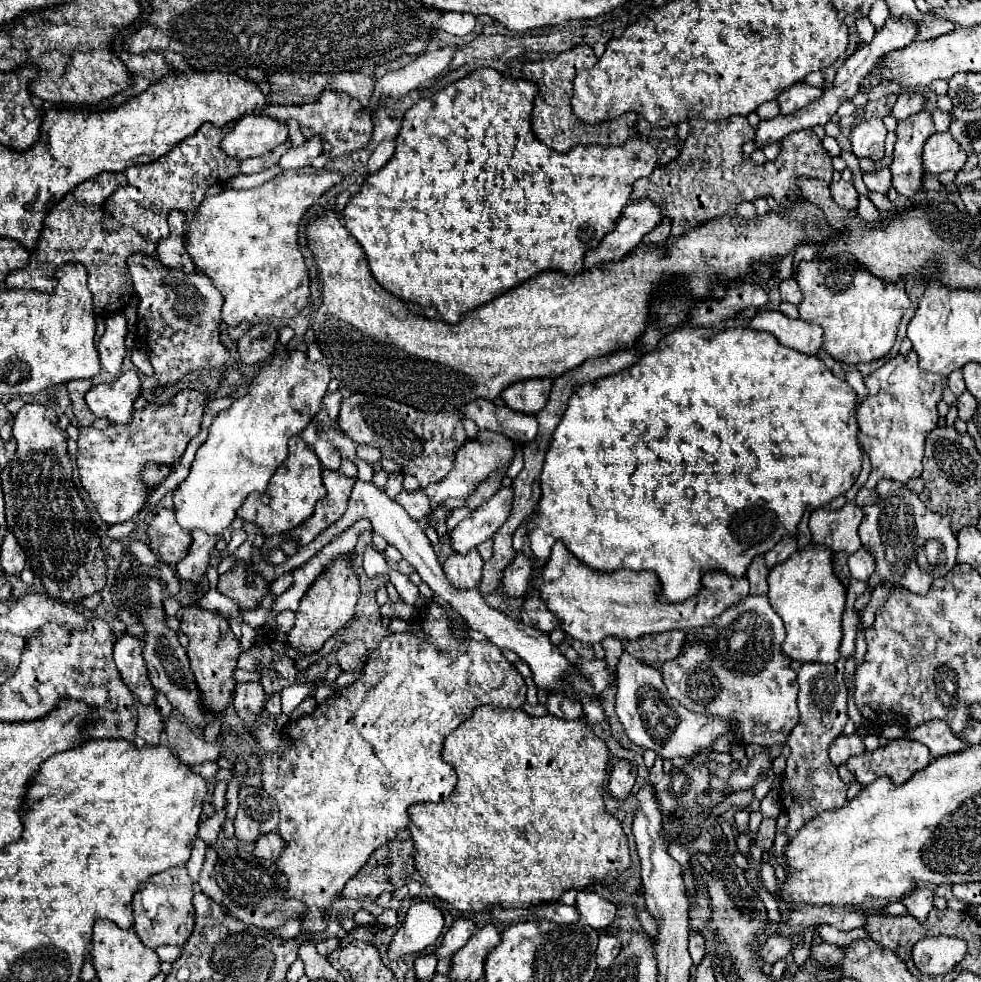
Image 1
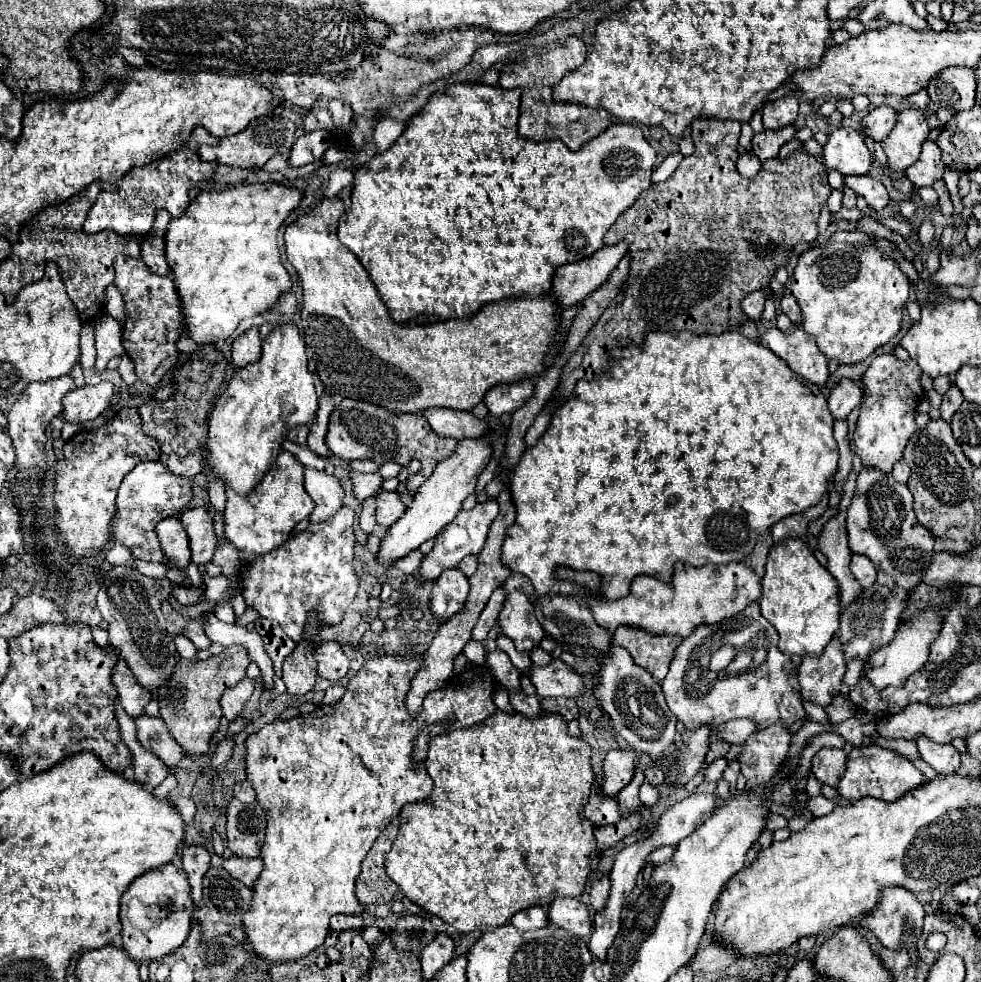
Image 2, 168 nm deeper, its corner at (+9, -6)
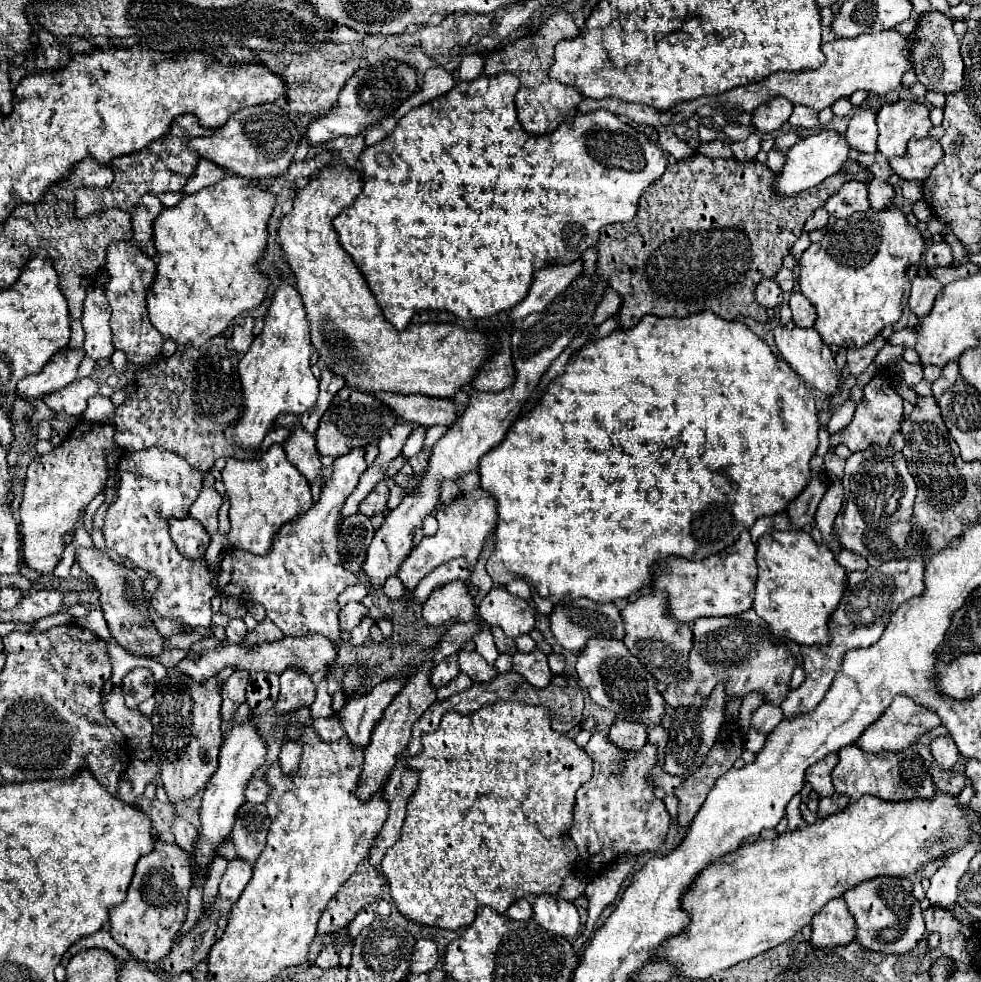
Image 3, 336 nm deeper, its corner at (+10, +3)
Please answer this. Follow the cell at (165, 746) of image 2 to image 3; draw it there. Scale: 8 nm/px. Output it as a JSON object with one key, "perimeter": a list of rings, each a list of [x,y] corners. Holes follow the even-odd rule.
{"perimeter":[[[115,686],[107,696],[103,696],[103,712],[125,734],[125,738],[129,740],[129,746],[137,754],[141,752],[151,754],[153,724],[139,710],[129,710],[125,706],[121,686]]]}

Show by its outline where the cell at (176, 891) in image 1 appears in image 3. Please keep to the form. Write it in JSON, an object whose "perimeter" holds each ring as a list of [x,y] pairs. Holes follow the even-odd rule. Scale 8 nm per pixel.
{"perimeter":[[[155,836],[153,852],[141,856],[135,866],[127,898],[121,904],[109,908],[113,940],[141,962],[161,962],[169,954],[175,934],[179,932],[185,920],[189,888],[189,854],[175,842],[165,842],[161,836]]]}

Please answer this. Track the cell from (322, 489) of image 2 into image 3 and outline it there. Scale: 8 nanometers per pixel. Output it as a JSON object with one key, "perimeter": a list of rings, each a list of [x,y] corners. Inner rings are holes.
{"perimeter":[[[301,426],[293,428],[289,438],[283,442],[283,450],[287,454],[287,460],[309,480],[321,478],[321,462],[315,448],[315,436],[307,434]]]}

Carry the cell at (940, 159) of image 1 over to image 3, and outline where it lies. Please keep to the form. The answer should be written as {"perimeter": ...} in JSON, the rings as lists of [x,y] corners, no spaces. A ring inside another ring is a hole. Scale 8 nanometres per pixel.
{"perimeter":[[[921,138],[911,140],[907,146],[905,156],[889,158],[891,170],[903,178],[903,180],[925,180],[929,178],[931,170],[939,164],[943,158],[943,148],[933,138]]]}

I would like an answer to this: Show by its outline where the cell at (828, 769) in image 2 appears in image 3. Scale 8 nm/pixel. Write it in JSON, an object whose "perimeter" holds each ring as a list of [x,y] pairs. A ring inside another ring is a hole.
{"perimeter":[[[829,754],[825,760],[817,762],[815,766],[809,766],[805,772],[805,780],[809,782],[809,786],[819,794],[819,796],[831,796],[835,794],[833,784],[831,784],[831,772],[837,764],[837,754]]]}

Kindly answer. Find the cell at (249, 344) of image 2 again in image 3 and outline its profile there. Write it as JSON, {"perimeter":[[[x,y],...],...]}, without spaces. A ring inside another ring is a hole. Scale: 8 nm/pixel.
{"perimeter":[[[245,318],[243,322],[235,324],[233,334],[231,334],[231,344],[237,352],[245,354],[249,350],[249,346],[253,344],[253,318]]]}

